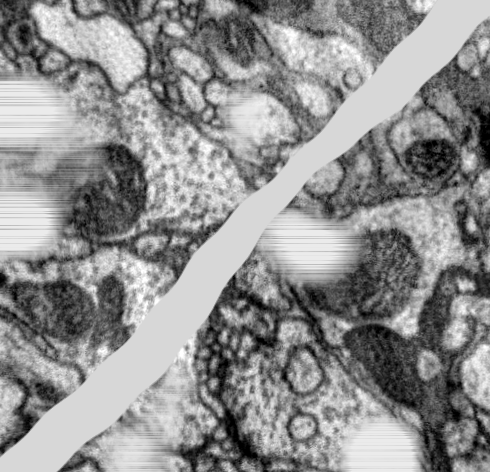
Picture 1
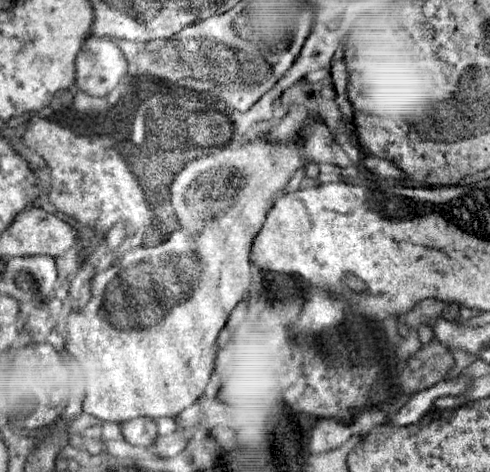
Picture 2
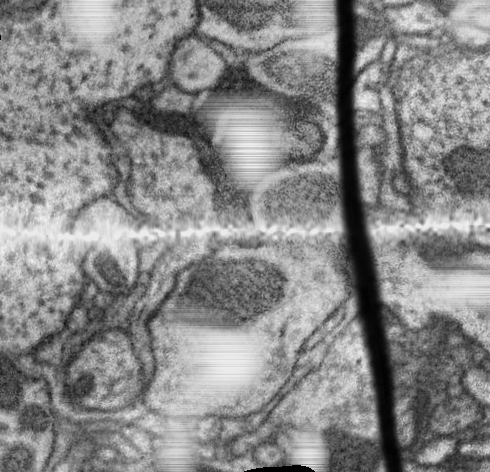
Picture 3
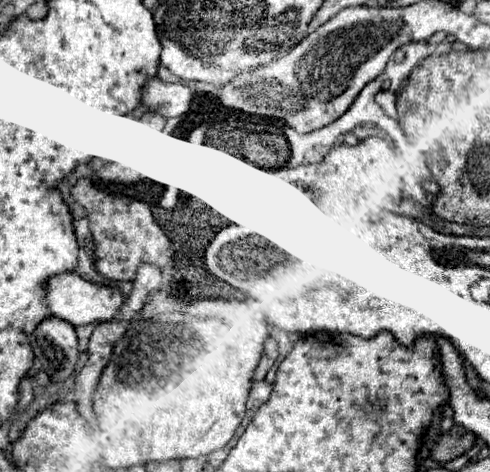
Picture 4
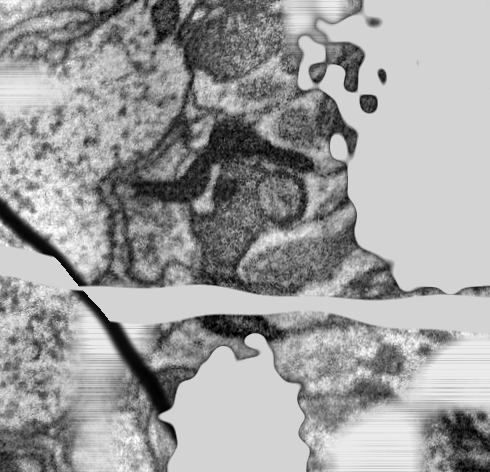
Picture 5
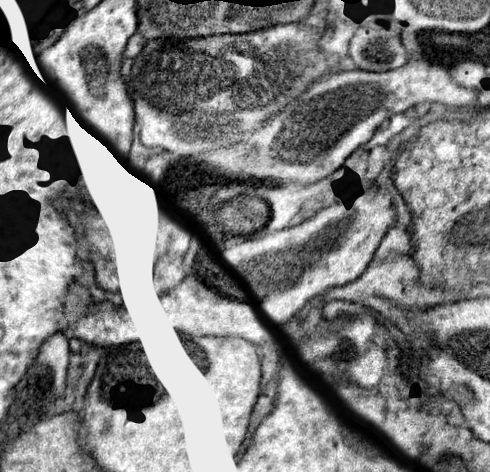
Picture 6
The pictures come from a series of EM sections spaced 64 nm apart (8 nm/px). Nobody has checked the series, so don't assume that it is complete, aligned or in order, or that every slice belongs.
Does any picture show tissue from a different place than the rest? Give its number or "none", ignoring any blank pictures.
1

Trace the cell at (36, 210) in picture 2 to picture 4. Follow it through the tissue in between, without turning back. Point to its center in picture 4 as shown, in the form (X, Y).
(81, 302)

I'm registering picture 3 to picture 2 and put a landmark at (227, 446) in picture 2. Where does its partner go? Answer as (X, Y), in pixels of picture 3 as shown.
(284, 458)

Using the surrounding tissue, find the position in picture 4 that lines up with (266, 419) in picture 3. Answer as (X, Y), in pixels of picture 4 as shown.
(226, 458)

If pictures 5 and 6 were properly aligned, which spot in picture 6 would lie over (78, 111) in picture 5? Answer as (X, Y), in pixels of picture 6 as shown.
(23, 119)

